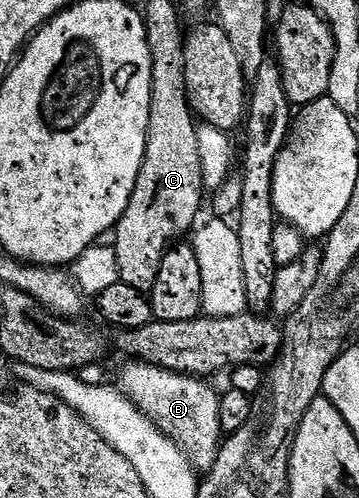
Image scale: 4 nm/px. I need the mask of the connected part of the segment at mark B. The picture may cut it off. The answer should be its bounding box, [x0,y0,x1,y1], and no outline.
[120,362,224,470]

